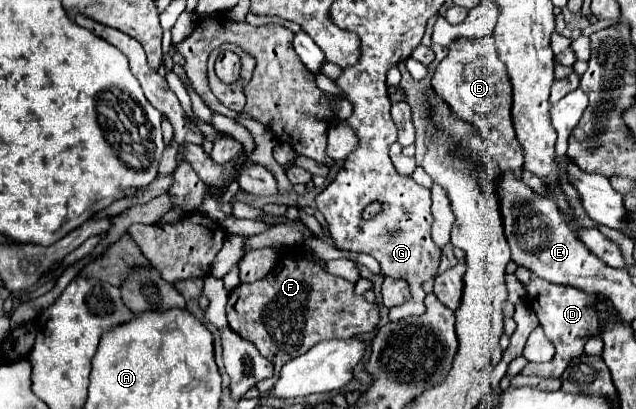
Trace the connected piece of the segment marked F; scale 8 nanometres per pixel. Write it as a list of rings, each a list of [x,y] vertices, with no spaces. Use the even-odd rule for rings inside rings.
[[[283,247],[275,269],[261,281],[237,287],[229,293],[227,319],[235,333],[251,341],[257,351],[273,363],[273,377],[257,383],[259,393],[269,391],[283,363],[309,351],[319,341],[347,339],[359,333],[371,333],[379,323],[377,305],[367,303],[353,291],[353,283],[327,273],[321,265],[303,257],[303,247]],[[345,309],[345,315],[339,315]]]

